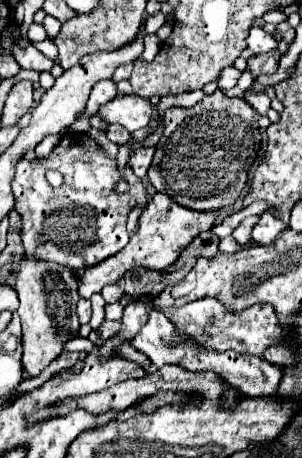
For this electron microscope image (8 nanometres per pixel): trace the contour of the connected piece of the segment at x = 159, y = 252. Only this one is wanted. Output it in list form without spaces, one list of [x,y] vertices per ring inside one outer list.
[[[157,192],[149,206],[145,208],[145,212],[139,218],[139,228],[135,234],[131,234],[129,244],[125,246],[125,250],[121,250],[121,254],[107,258],[105,262],[99,262],[97,266],[89,266],[83,270],[81,280],[79,280],[79,296],[81,298],[91,298],[93,294],[101,292],[103,286],[107,284],[115,284],[127,270],[143,266],[143,268],[155,268],[155,270],[163,270],[167,266],[171,266],[181,252],[193,242],[193,238],[197,238],[201,232],[211,230],[219,220],[219,212],[197,212],[197,210],[189,210],[185,206],[177,206],[177,202],[173,202],[167,194]]]

